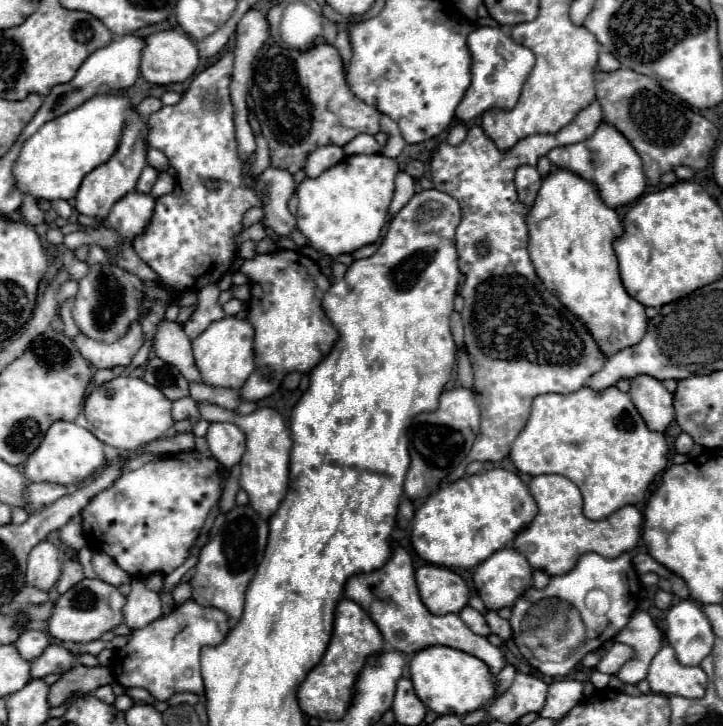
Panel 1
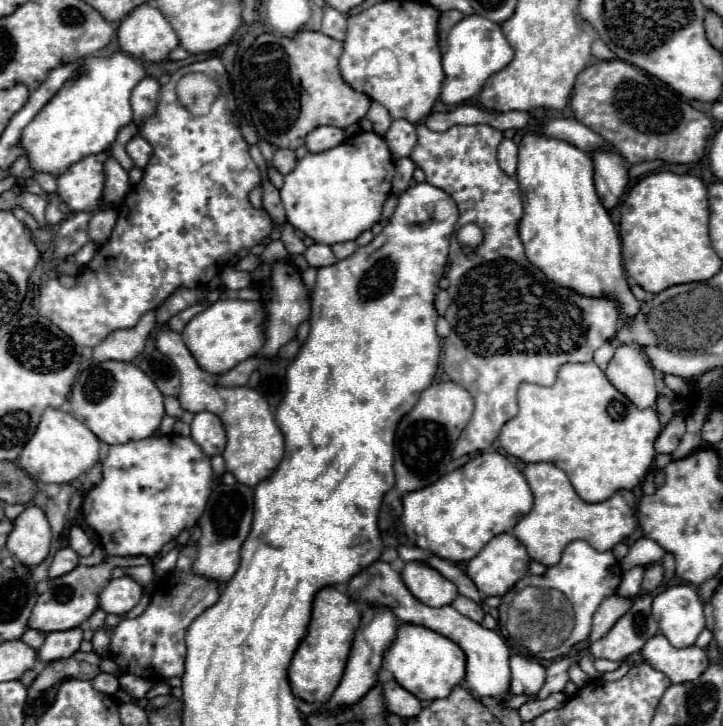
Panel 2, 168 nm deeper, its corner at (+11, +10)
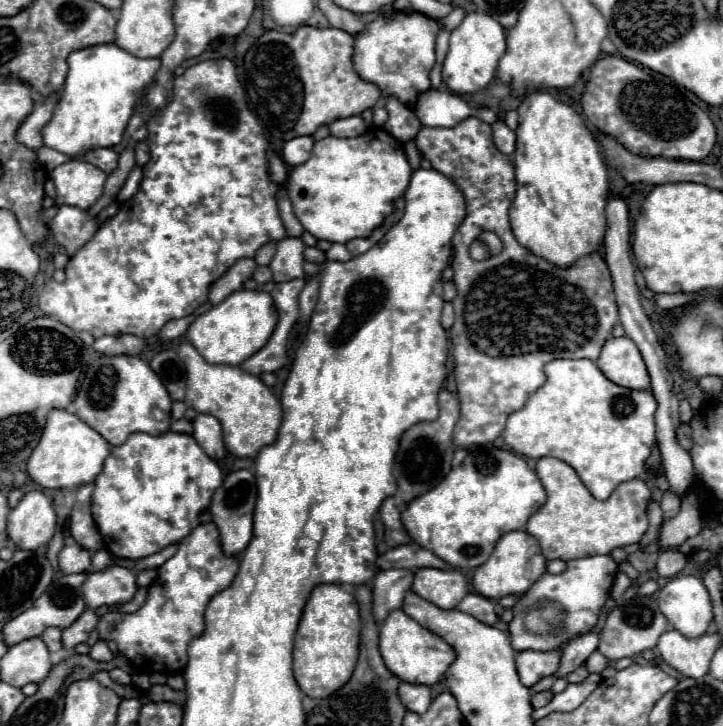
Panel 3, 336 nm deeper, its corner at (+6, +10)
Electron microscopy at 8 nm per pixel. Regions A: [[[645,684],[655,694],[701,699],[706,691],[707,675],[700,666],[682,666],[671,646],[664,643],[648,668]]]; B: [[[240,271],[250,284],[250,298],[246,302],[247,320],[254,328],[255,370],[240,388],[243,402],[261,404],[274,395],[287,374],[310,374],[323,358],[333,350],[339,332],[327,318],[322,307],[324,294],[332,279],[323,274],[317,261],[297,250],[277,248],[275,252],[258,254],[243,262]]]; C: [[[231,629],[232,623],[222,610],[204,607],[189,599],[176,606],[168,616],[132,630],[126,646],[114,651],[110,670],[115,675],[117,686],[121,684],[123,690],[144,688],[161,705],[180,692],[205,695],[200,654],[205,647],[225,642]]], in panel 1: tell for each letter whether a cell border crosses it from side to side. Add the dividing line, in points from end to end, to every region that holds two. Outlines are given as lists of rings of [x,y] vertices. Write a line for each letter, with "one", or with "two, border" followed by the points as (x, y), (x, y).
A: one
B: one
C: one

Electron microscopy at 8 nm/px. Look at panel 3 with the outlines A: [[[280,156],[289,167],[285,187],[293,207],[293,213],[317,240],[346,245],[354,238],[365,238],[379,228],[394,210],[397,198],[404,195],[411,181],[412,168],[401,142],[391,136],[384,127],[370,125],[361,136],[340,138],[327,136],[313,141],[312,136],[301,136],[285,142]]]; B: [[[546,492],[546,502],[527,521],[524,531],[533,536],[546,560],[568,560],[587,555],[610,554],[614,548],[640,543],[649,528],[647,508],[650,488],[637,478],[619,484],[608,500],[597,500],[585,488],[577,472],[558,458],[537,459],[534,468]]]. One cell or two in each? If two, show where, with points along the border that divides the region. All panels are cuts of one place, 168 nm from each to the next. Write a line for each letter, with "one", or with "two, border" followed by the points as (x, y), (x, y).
A: two, border (314, 141), (309, 156), (302, 163), (289, 168)
B: one

